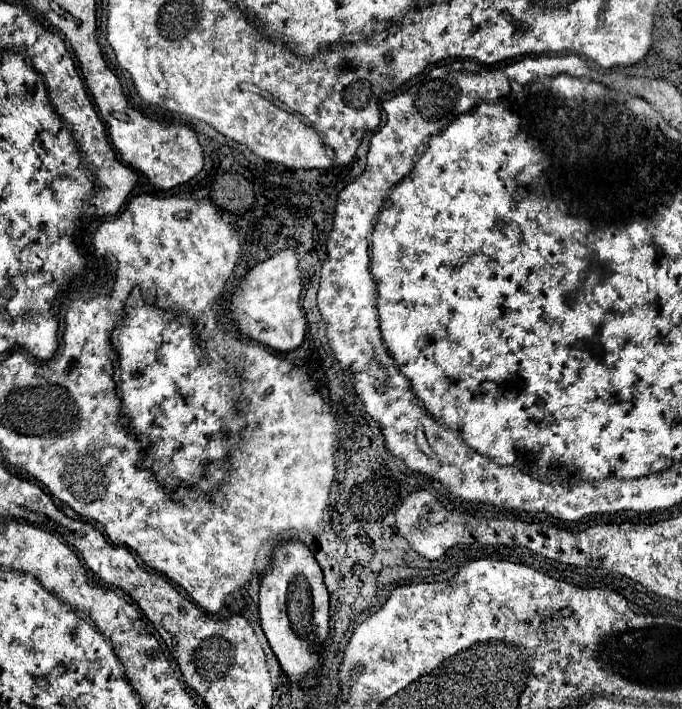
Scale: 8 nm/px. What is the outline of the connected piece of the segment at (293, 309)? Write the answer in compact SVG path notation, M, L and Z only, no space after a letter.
M292 248L280 250L266 262L256 264L242 280L240 288L230 298L230 312L244 336L276 350L290 352L304 342L306 336L306 314L300 308L302 274L298 268L298 256Z

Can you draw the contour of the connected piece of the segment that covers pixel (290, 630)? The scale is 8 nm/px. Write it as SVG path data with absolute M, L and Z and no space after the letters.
M286 542L272 554L270 570L260 584L260 622L282 670L292 682L300 682L318 664L316 648L328 638L328 590L312 552L300 542Z

